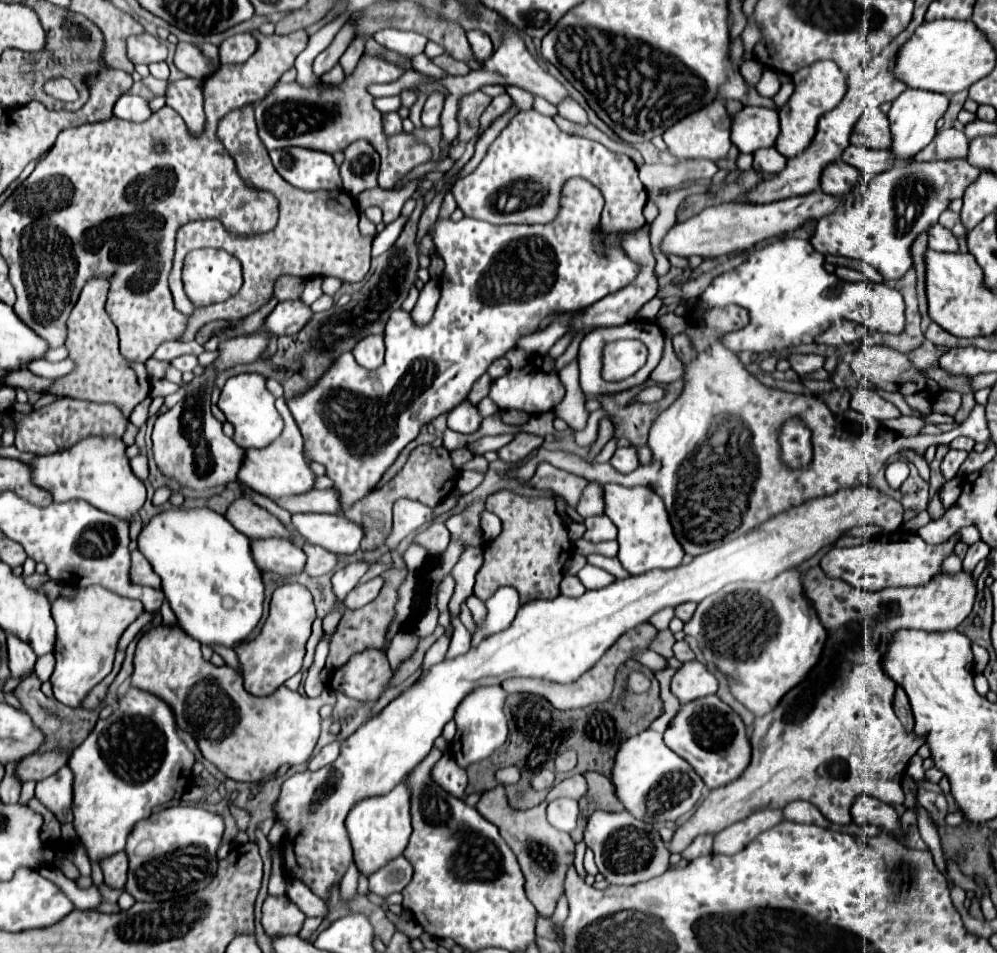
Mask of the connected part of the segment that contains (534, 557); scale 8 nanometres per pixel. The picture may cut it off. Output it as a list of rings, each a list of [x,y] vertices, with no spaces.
[[[509,490],[495,492],[487,498],[487,510],[497,514],[503,522],[501,534],[485,542],[485,562],[477,572],[475,594],[485,600],[501,586],[513,586],[519,590],[521,602],[535,598],[557,598],[563,568],[573,554],[573,542],[569,540],[567,526],[555,510],[553,496],[519,496]]]

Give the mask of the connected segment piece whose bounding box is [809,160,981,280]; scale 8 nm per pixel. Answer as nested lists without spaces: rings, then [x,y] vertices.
[[[937,160],[937,162],[913,162],[907,168],[893,168],[883,172],[869,184],[865,196],[859,196],[853,204],[845,202],[835,214],[819,218],[811,244],[821,254],[845,256],[871,264],[885,280],[899,280],[909,268],[913,268],[911,246],[921,232],[933,226],[951,200],[961,198],[965,188],[979,178],[981,170],[967,160]]]

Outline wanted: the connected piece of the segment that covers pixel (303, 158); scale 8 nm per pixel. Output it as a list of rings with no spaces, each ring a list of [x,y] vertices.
[[[283,148],[269,152],[275,170],[295,188],[301,190],[339,190],[339,168],[331,154],[309,148]]]

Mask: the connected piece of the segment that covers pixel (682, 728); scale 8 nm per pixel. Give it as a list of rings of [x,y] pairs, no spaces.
[[[719,696],[697,698],[695,702],[681,706],[679,714],[671,722],[663,738],[673,752],[677,752],[693,766],[693,770],[711,790],[737,780],[743,774],[743,768],[747,768],[751,762],[747,728],[741,716]]]

